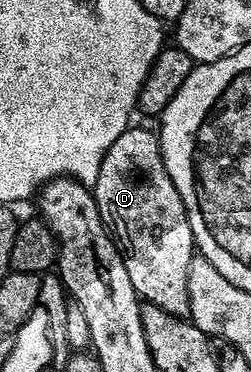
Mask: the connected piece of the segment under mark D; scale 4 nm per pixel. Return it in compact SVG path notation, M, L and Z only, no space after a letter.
M128 127L117 139L117 143L105 151L105 159L101 159L101 171L97 171L97 183L93 186L97 211L101 211L107 232L119 246L125 271L129 271L129 280L133 282L140 298L161 307L161 311L169 311L169 315L190 318L189 263L197 256L197 250L185 203L181 195L177 195L177 187L173 187L169 171L165 171L158 136L152 130L150 133L147 129L135 128Z

